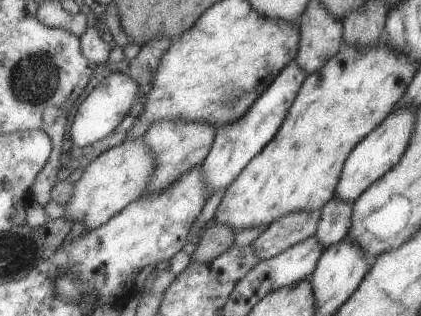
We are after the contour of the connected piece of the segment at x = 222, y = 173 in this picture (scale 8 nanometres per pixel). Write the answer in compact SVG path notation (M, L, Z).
M295 59L289 61L278 75L274 76L273 82L250 104L241 118L215 129L211 148L201 163L201 174L209 195L217 189L225 189L246 163L276 135L305 76L305 71L295 62Z

